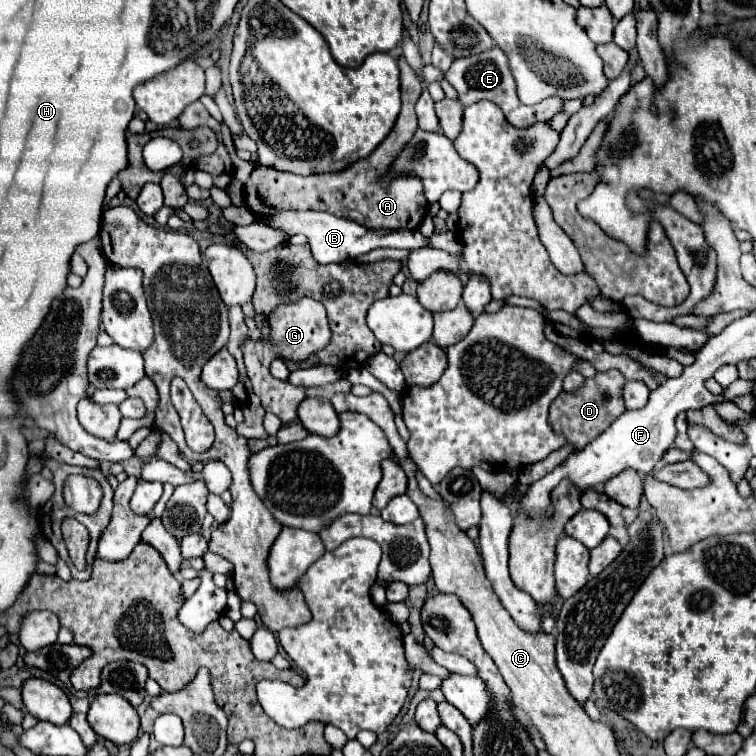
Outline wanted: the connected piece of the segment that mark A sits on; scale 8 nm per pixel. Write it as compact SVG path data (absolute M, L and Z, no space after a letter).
M400 58L398 64L400 64L400 80L402 80L402 110L392 132L380 142L380 146L372 154L368 154L368 158L356 160L340 172L310 174L310 176L280 172L276 168L268 168L268 166L262 166L260 162L254 162L254 172L250 180L244 184L244 196L246 196L248 208L258 216L278 214L284 210L296 210L296 212L324 210L342 218L348 218L352 210L358 210L358 222L362 226L388 228L388 230L418 228L428 206L422 180L418 176L406 174L400 178L396 176L396 180L392 180L388 186L380 184L382 174L388 174L392 170L392 160L400 156L404 146L412 140L412 136L418 130L414 104L422 94L424 86L404 58Z

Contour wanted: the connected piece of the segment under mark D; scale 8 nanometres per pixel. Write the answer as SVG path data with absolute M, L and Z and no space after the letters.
M608 370L604 374L596 374L584 382L584 390L576 390L572 394L560 392L558 398L550 406L550 424L556 432L564 432L566 440L578 448L592 442L592 438L600 436L626 408L622 400L624 376L618 370Z

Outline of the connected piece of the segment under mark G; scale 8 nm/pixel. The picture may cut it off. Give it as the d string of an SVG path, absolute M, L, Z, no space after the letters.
M304 296L296 302L286 302L286 304L276 306L276 310L272 312L272 316L268 320L268 326L270 326L270 336L268 338L252 340L248 336L244 340L244 344L242 344L244 364L246 364L246 370L248 370L248 378L254 386L254 394L260 398L264 410L276 414L282 420L282 424L290 424L298 418L296 408L306 398L306 388L294 386L288 380L274 378L270 374L270 364L276 358L292 358L292 360L300 362L300 360L308 358L310 354L314 354L316 350L324 348L328 344L328 338L330 338L326 310L320 302Z

